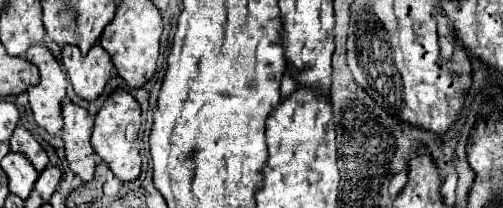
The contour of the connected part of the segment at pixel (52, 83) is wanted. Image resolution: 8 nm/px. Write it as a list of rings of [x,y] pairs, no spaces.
[[[31,46],[25,52],[25,58],[39,68],[39,82],[31,86],[29,92],[29,104],[33,110],[35,122],[45,128],[51,134],[57,134],[63,128],[61,118],[61,102],[65,100],[65,88],[67,78],[59,66],[59,62],[53,58],[49,48],[45,46]]]

